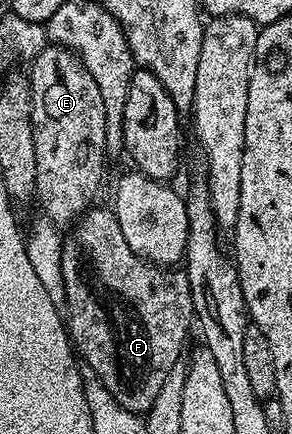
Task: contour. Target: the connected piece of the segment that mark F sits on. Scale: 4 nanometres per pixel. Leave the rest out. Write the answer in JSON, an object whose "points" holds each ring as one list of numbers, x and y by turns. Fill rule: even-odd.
{"points":[[96,206,86,210,63,238,62,272,66,290,63,321,80,361,97,375,123,409,144,416,151,404,155,404,155,395,163,380,167,380,167,372,182,361,181,349,189,325,192,327,195,322,191,284,184,269,156,266,135,256,112,209]]}

